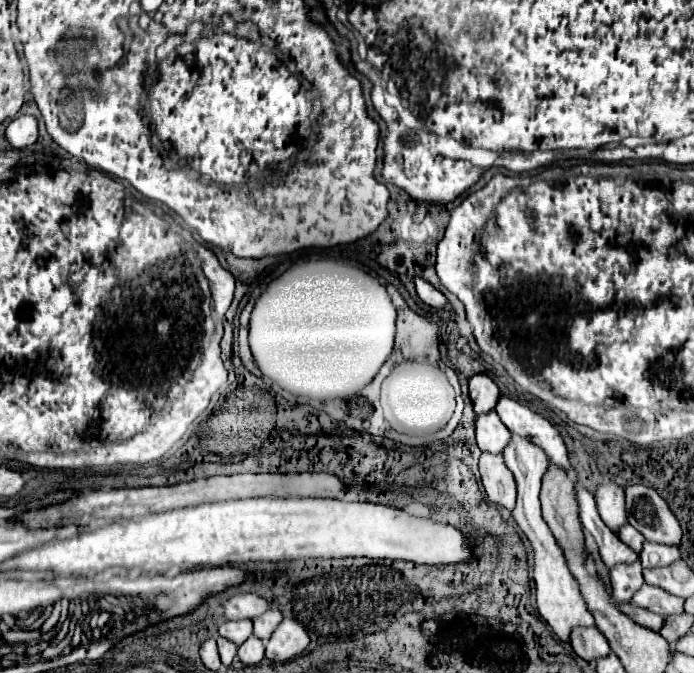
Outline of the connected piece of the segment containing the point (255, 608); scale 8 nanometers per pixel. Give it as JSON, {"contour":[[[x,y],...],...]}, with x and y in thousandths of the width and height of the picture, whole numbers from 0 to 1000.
{"contour":[[[340,883],[323,897],[323,912],[329,921],[363,921],[383,906],[389,906],[389,895],[369,883]]]}

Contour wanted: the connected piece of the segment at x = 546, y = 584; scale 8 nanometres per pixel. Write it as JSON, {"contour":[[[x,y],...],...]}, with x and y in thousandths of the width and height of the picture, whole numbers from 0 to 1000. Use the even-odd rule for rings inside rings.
{"contour":[[[738,645],[735,660],[729,660],[726,666],[726,684],[729,684],[729,692],[738,698],[746,719],[746,743],[744,743],[744,755],[738,767],[749,790],[764,802],[769,814],[769,865],[772,865],[772,886],[775,886],[775,909],[798,936],[798,942],[810,954],[818,954],[830,930],[856,930],[856,915],[847,909],[844,895],[836,883],[833,865],[818,847],[813,820],[804,811],[793,785],[784,779],[784,770],[778,761],[775,734],[778,734],[778,719],[790,692],[787,675],[781,672],[781,666],[775,666],[775,660],[764,660],[764,654],[752,654],[752,648]]]}

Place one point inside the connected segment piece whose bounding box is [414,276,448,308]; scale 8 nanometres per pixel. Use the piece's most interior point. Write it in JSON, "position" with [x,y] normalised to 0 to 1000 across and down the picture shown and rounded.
{"position":[615,434]}

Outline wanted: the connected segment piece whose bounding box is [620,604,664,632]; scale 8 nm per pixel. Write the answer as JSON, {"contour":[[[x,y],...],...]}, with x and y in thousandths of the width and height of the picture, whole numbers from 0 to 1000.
{"contour":[[[893,897],[893,906],[896,912],[908,915],[908,921],[914,921],[919,930],[928,930],[928,933],[937,933],[942,939],[948,939],[957,927],[957,918],[937,909],[937,906],[928,906],[928,903],[919,903],[919,900],[911,900],[911,897]]]}

